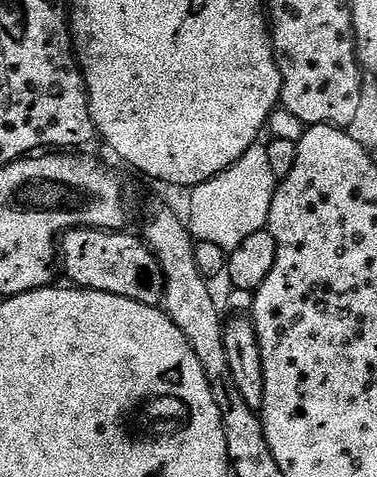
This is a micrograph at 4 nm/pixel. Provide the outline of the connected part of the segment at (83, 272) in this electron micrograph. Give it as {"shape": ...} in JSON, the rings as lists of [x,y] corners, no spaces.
{"shape":[[[71,228],[60,236],[60,268],[66,271],[71,285],[104,294],[116,294],[120,298],[132,298],[132,302],[163,303],[166,279],[160,270],[160,262],[152,254],[145,239],[129,236],[126,230],[99,230],[97,228]]]}

